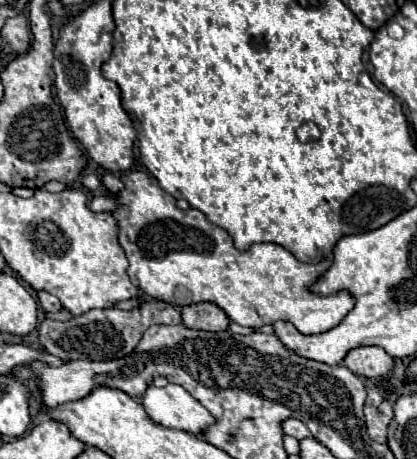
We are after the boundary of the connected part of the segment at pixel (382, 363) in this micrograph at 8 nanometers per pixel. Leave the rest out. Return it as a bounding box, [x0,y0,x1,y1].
[344,346,394,378]

